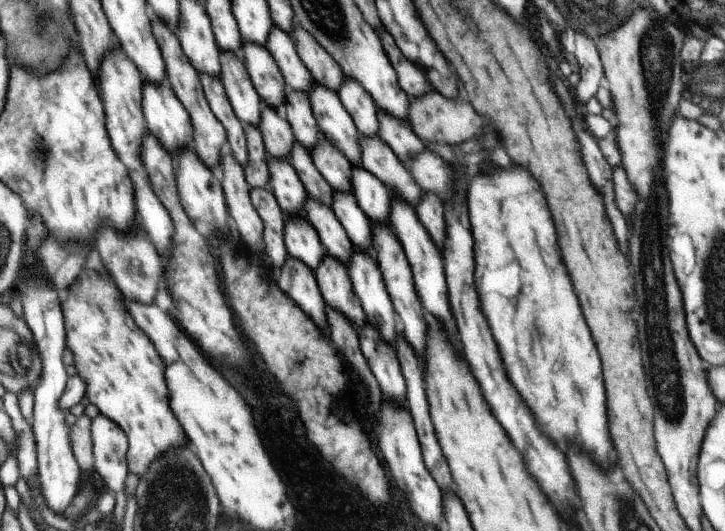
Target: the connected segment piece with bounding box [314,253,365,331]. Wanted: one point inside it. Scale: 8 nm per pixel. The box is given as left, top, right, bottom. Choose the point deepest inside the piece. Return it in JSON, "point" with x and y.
{"point":[331,277]}

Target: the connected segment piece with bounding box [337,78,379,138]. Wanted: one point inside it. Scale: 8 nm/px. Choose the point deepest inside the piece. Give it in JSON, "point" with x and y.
{"point":[359,105]}

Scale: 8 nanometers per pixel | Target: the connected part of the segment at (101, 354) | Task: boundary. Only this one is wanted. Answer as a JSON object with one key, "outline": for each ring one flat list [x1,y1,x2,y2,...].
{"outline":[[85,270,81,280,69,288,69,296,65,300,65,323,69,324,68,349,74,356,73,368,76,368,78,374,87,382,88,399,100,413,123,428,129,440,128,468,131,473,141,478,149,472,151,464,159,456,183,446,183,442,188,440,169,402,165,364,149,336,137,326,137,322,125,308,125,300,117,284,95,270]]}

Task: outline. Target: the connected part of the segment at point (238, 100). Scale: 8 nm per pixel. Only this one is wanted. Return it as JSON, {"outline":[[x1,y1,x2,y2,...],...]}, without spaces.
{"outline":[[223,52,221,65,222,82,237,118,242,125,251,124,258,128,263,103,253,89,242,58,233,52]]}

